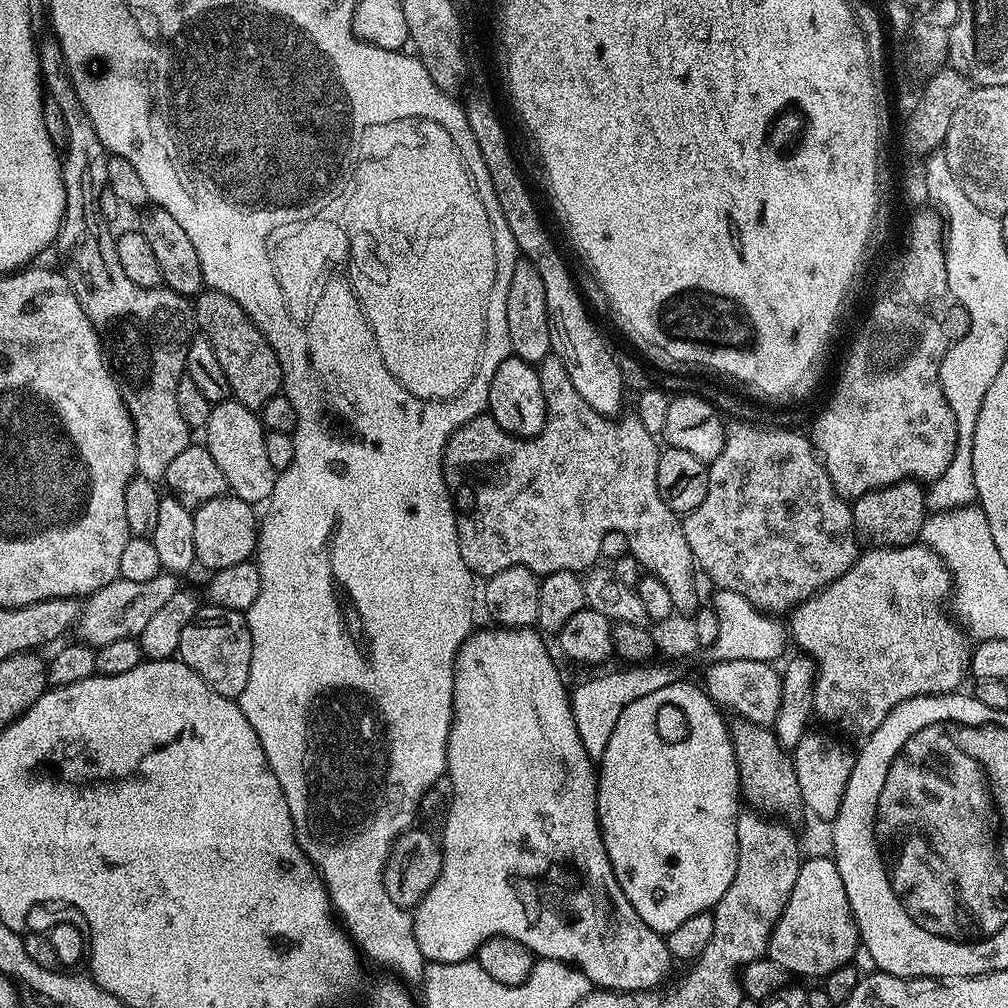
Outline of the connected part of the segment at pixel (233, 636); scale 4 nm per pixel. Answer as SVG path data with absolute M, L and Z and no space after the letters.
M215 606L201 607L195 618L182 630L182 642L180 643L179 659L183 660L211 692L222 694L227 700L236 700L246 690L246 678L250 678L250 654L252 653L252 639L248 629L248 621L245 613L226 610Z

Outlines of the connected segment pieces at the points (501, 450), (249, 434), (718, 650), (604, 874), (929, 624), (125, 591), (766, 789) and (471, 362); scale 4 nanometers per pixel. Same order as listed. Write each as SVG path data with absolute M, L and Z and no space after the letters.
M554 354L547 356L539 364L538 371L542 382L542 394L546 402L546 422L540 433L531 438L512 436L506 430L502 430L498 426L498 422L494 422L491 414L485 414L466 422L462 427L456 429L455 434L448 439L448 445L444 451L444 481L447 482L448 491L452 493L456 505L458 546L462 550L462 562L466 562L466 566L476 578L493 576L498 574L498 570L506 570L510 566L526 566L541 578L558 570L580 574L591 569L601 559L602 538L606 538L608 532L621 532L626 534L629 553L640 563L641 569L662 578L666 590L670 590L670 598L674 598L676 612L680 614L682 612L695 613L702 604L699 594L696 593L698 569L693 561L690 546L686 546L686 534L681 517L672 512L670 506L666 506L666 502L662 502L662 498L658 494L658 458L662 448L657 437L652 436L650 430L646 430L646 426L642 426L642 422L635 414L628 414L628 416L624 414L617 420L598 414L598 410L591 408L586 402L586 398L582 398L582 394L578 394L578 390L574 390L574 382L570 382L570 374L566 374L566 366Z
M231 398L212 405L210 418L202 429L202 443L210 450L214 462L218 462L222 474L226 474L228 492L253 506L263 505L272 497L278 475L266 455L265 431L259 415L253 409Z
M717 589L714 592L713 609L719 616L717 641L708 649L711 661L766 661L776 662L788 644L786 630L775 617L759 611L742 594Z
M491 627L492 628L484 628L481 632L479 629L470 633L462 642L462 646L456 655L456 665L454 666L454 694L452 695L452 729L448 735L448 767L446 769L446 780L452 783L452 797L448 800L448 813L444 816L444 829L438 832L438 839L440 842L440 872L436 875L434 884L421 896L414 911L411 913L412 933L418 942L418 950L422 950L425 961L433 964L449 964L450 962L462 962L463 960L473 959L476 955L476 951L482 946L482 942L486 942L492 936L509 936L518 942L522 942L522 946L529 948L529 950L532 951L533 957L543 958L545 960L561 960L564 964L570 964L574 968L580 968L582 974L586 974L588 981L597 989L611 990L614 992L647 992L649 990L659 989L661 987L659 984L667 978L668 971L674 967L674 961L672 955L668 952L667 939L650 926L646 926L646 922L642 922L642 918L638 918L638 910L634 910L634 906L630 906L630 898L626 898L626 894L622 894L622 886L618 886L618 878L614 878L614 870L610 866L610 858L606 854L606 846L602 842L602 834L600 833L600 823L596 817L596 777L598 775L598 768L594 763L593 756L586 754L586 746L578 734L578 728L574 722L574 714L572 713L569 685L564 685L564 680L560 677L560 672L556 669L556 664L552 661L552 656L548 653L547 646L544 645L545 637L541 635L535 627Z
M917 542L914 544L907 544L901 548L873 548L869 547L867 550L861 551L860 555L857 556L854 566L850 566L850 570L846 570L846 574L842 574L842 578L838 578L834 582L830 582L825 586L825 588L820 592L815 592L813 596L802 601L796 608L793 608L790 613L790 619L792 619L792 630L790 626L790 640L791 643L796 643L801 653L807 656L813 664L816 665L816 685L814 686L814 702L812 707L814 709L815 715L817 717L821 716L828 724L833 724L837 728L835 731L837 733L845 732L848 736L860 736L859 738L867 738L871 736L874 730L878 730L878 726L882 726L882 722L886 722L886 714L890 714L890 710L894 710L894 706L898 706L902 702L906 702L910 698L918 698L919 696L942 696L945 692L955 692L961 686L960 683L963 682L964 676L969 675L970 665L972 662L972 649L973 645L970 643L969 637L966 635L963 628L959 627L957 621L953 619L950 615L950 597L952 594L952 575L948 573L948 568L942 562L942 558L938 558L938 554L934 554L934 550L930 550L923 542Z
M161 574L150 582L130 582L114 579L83 601L78 621L79 639L93 648L106 646L106 642L118 642L118 638L139 638L146 622L178 590L177 577Z
M740 720L731 725L732 745L736 755L736 765L740 771L740 790L745 801L761 814L771 814L776 818L788 818L801 811L798 774L792 765L792 757L778 742L771 727L752 724Z
M388 124L388 128L380 128L380 132L364 136L364 160L360 160L356 192L352 192L352 200L348 200L348 232L352 232L352 240L346 245L346 251L351 254L352 260L346 265L346 279L356 280L352 293L358 298L370 322L370 330L374 330L374 342L378 342L378 350L382 350L386 370L390 370L396 381L418 398L437 402L453 400L478 370L486 330L486 302L490 302L490 290L494 290L496 255L486 206L482 206L478 192L472 192L468 176L464 176L464 168L460 168L460 160L456 160L456 152L452 152L452 140L448 140L440 128L432 128L432 124Z

